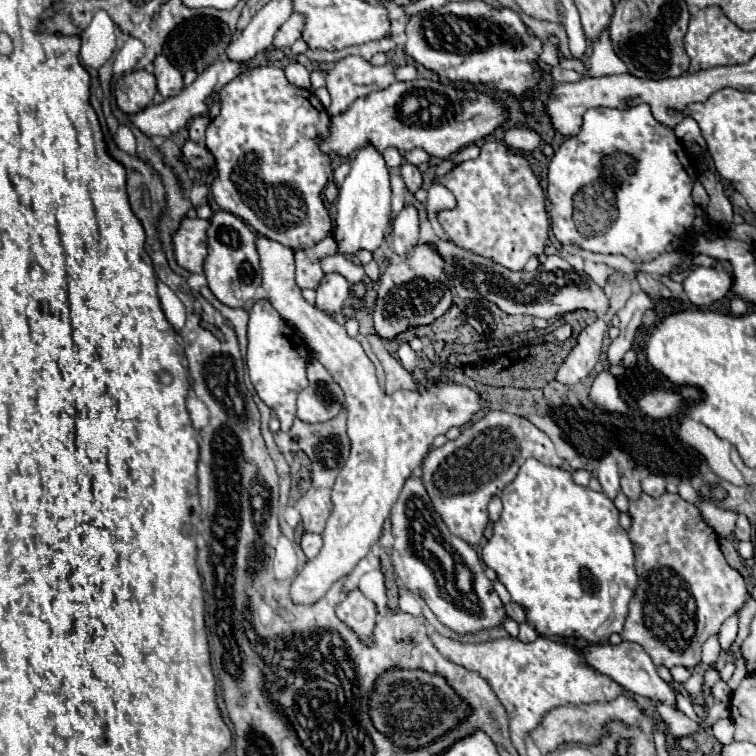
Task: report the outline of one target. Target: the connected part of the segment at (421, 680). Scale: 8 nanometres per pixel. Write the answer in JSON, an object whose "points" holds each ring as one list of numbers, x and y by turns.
{"points":[[421,670,385,672,385,676,377,680,377,692,373,692,371,700,371,716,373,724,377,724,377,730,385,732,403,748,419,748,429,744,435,736,453,728,467,712,467,704,447,686,441,676]]}

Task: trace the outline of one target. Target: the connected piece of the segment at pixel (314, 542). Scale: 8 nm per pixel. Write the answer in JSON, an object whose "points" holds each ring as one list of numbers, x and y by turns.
{"points":[[305,534,301,540,301,548,307,558,315,558,323,546,323,540,319,534]]}

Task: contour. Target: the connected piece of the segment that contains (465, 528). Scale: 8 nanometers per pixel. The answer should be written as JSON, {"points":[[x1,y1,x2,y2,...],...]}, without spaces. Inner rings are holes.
{"points":[[487,412,477,422,463,426,457,440,449,440,445,446,429,450,421,466,423,484,433,508,439,512,447,528,455,536,477,546,489,524,487,504,491,498,501,496,501,490,517,476,527,458,537,458,555,468,563,466,555,444,531,422,507,412]]}

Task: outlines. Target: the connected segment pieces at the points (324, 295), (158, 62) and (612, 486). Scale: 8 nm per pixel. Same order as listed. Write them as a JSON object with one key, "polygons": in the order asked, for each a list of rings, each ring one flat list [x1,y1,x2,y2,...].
{"polygons":[[[325,274,317,286,317,300,315,306,325,314,341,314,345,302,349,298,351,284,341,274]],[[159,54,153,60,153,66,155,66,157,90,159,90,159,94,163,98,169,98,169,96,175,96,177,92,181,92,181,88,183,88,183,76,163,54]],[[609,454,609,460,603,460,601,466,597,468,597,478,603,486,603,494,609,498,609,500,615,500,615,496,621,492,621,486,619,486,619,480,621,480,621,474,617,470,617,464,615,460,611,458]]]}

